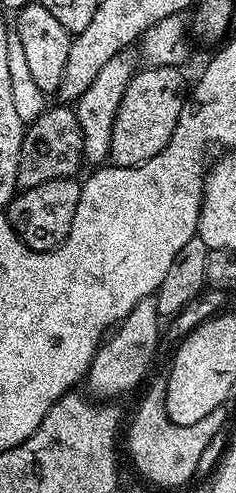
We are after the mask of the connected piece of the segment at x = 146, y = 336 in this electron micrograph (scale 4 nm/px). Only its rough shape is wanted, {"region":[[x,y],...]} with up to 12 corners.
{"region":[[157,298],[140,301],[99,346],[91,396],[132,390],[158,351]]}

